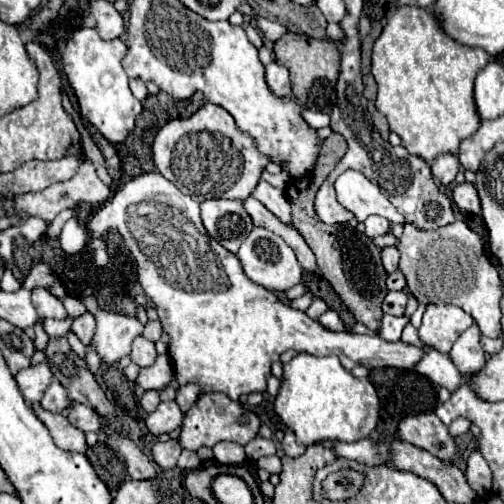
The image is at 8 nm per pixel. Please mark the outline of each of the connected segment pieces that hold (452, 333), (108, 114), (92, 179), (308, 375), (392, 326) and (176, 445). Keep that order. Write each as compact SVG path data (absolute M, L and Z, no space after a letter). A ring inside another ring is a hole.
M428 304L418 336L424 344L436 346L438 352L448 354L456 338L474 324L474 318L458 306Z
M80 28L66 42L62 54L64 72L78 98L80 112L112 144L120 144L128 138L128 134L134 130L136 116L142 112L142 102L132 96L128 76L122 68L122 58L126 52L128 46L122 40L104 40L94 28Z
M84 158L82 164L80 164L80 168L78 168L78 172L70 178L70 182L58 182L58 184L54 184L54 186L50 186L50 188L46 188L44 191L18 194L10 197L10 199L14 201L16 212L42 218L42 220L50 226L58 212L62 212L62 210L66 210L66 208L74 208L78 202L102 204L104 200L108 200L108 196L110 196L108 186L98 178L94 164L92 164L88 158Z
M302 352L284 364L284 380L274 410L304 446L324 440L358 442L376 428L380 400L372 382L352 376L336 356L318 358Z
M386 314L382 318L382 324L380 324L380 330L378 330L378 336L388 340L388 342L398 342L400 340L400 334L402 334L402 328L410 322L410 316L404 316L404 318L392 318L390 314Z
M168 440L168 442L156 442L152 448L152 456L158 466L176 466L176 460L182 452L182 446L178 440Z

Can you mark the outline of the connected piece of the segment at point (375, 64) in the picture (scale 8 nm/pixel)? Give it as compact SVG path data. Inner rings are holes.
M400 6L388 16L388 24L372 50L372 74L378 82L376 106L388 118L390 130L402 138L402 146L410 154L426 162L432 162L442 154L458 154L460 142L480 128L480 116L474 102L474 78L488 62L490 56L484 54L484 50L452 42L440 30L430 8Z

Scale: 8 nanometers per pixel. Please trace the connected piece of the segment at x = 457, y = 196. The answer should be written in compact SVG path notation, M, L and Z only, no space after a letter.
M470 182L454 186L454 204L468 214L480 214L480 198Z

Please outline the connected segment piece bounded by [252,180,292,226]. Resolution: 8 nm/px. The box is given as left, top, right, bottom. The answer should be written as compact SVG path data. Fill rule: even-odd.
M260 180L254 194L252 194L256 200L260 200L272 214L276 214L276 218L284 224L292 224L292 218L290 218L290 202L288 202L288 196L284 194L284 190L278 190L274 186L270 186L268 182Z

